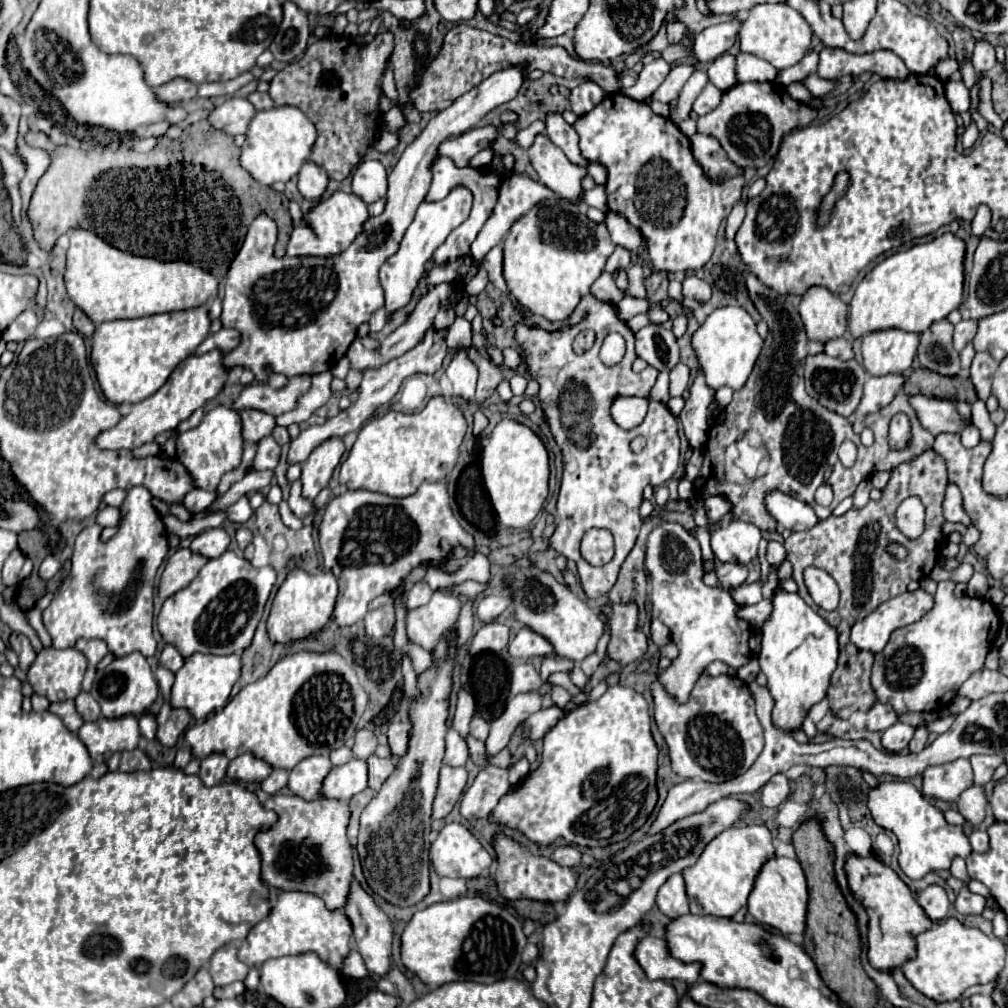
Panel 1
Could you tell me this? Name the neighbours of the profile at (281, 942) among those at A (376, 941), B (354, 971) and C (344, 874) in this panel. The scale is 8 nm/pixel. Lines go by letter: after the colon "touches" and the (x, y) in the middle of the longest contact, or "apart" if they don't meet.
A: touches (351, 927)
B: touches (345, 958)
C: touches (318, 896)

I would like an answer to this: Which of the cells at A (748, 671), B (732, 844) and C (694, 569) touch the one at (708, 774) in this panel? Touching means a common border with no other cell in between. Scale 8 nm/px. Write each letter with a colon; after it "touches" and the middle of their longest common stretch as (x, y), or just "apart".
A: touches (742, 680)
B: apart
C: touches (670, 695)

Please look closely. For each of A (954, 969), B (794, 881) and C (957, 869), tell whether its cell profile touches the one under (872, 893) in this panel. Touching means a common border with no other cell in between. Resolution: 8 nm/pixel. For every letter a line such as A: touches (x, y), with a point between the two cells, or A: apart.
A: touches (915, 945)
B: apart
C: apart

